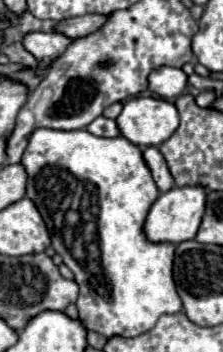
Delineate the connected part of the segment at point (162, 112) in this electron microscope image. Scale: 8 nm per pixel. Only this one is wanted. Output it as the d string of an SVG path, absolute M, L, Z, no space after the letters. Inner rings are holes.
M135 97L123 105L117 117L119 131L139 147L161 145L179 127L179 111L173 103L153 97Z

